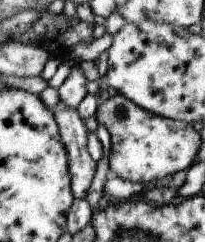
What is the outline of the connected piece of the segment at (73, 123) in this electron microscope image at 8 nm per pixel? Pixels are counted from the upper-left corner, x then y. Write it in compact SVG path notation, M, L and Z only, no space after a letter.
M57 102L52 107L60 140L67 154L70 192L73 199L85 200L95 162L86 148L87 132L76 108Z

